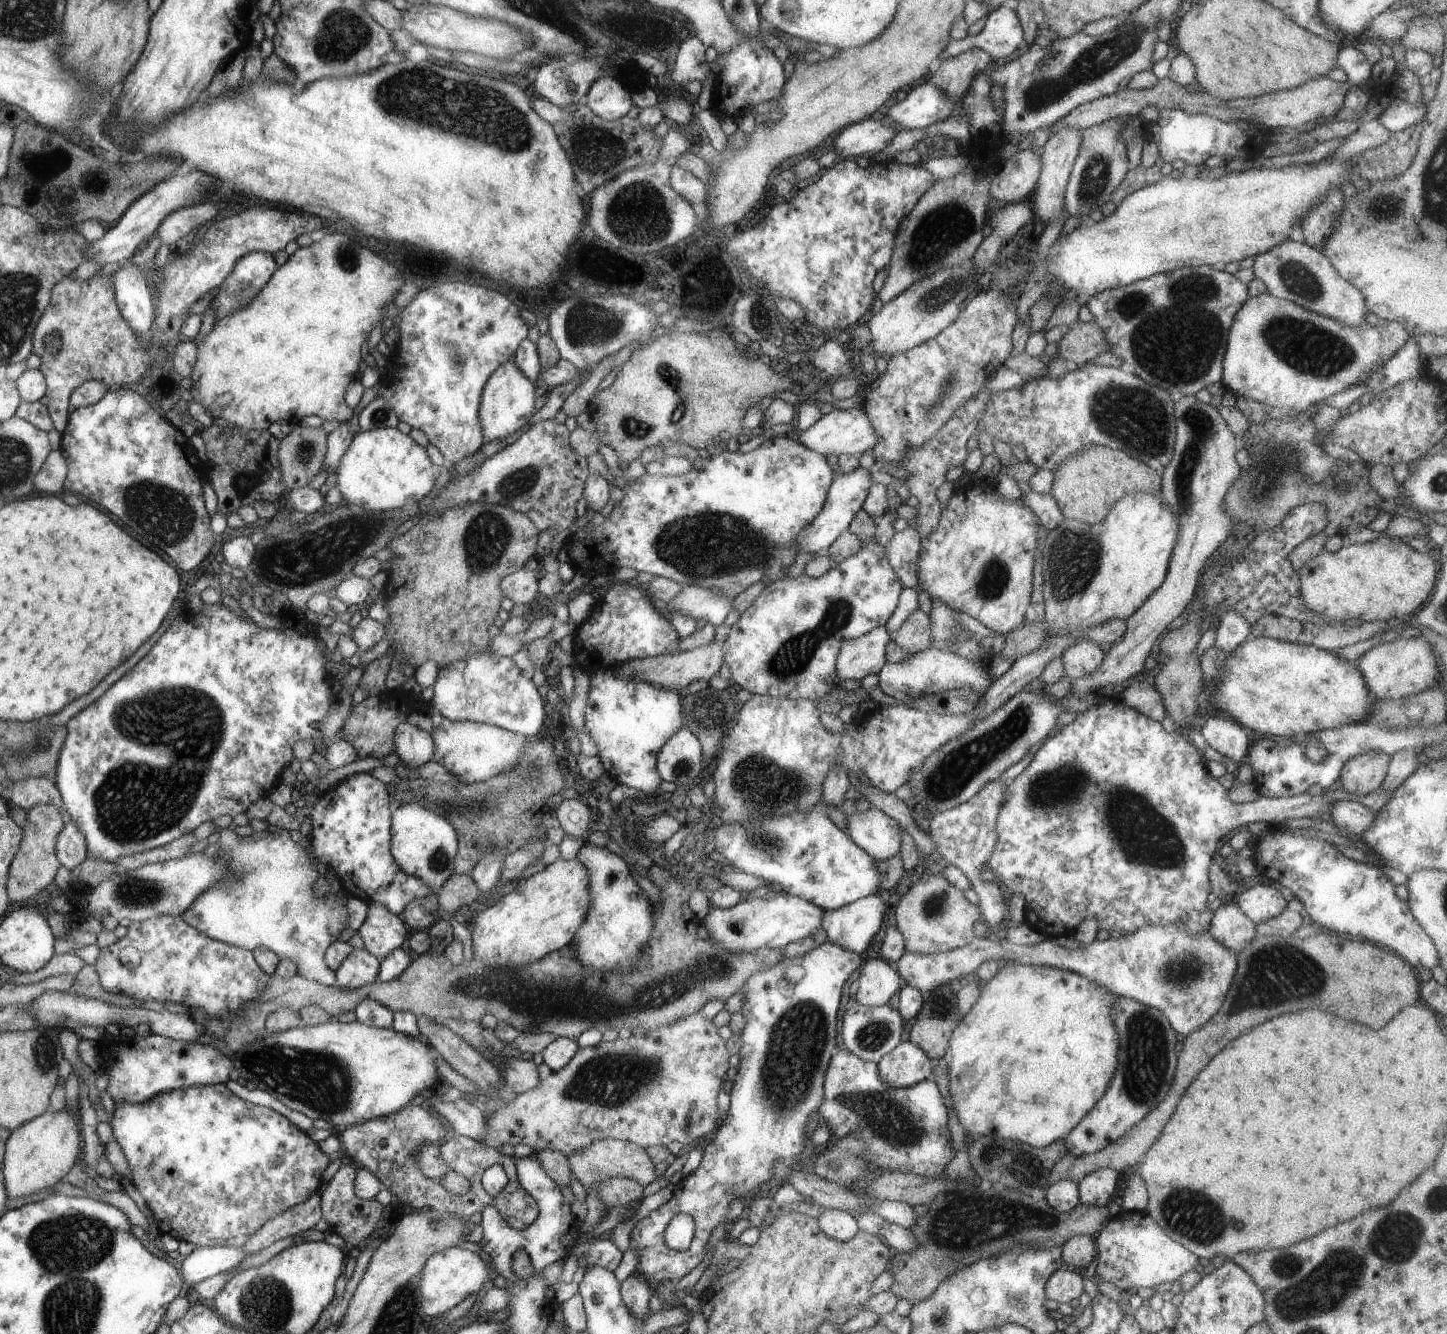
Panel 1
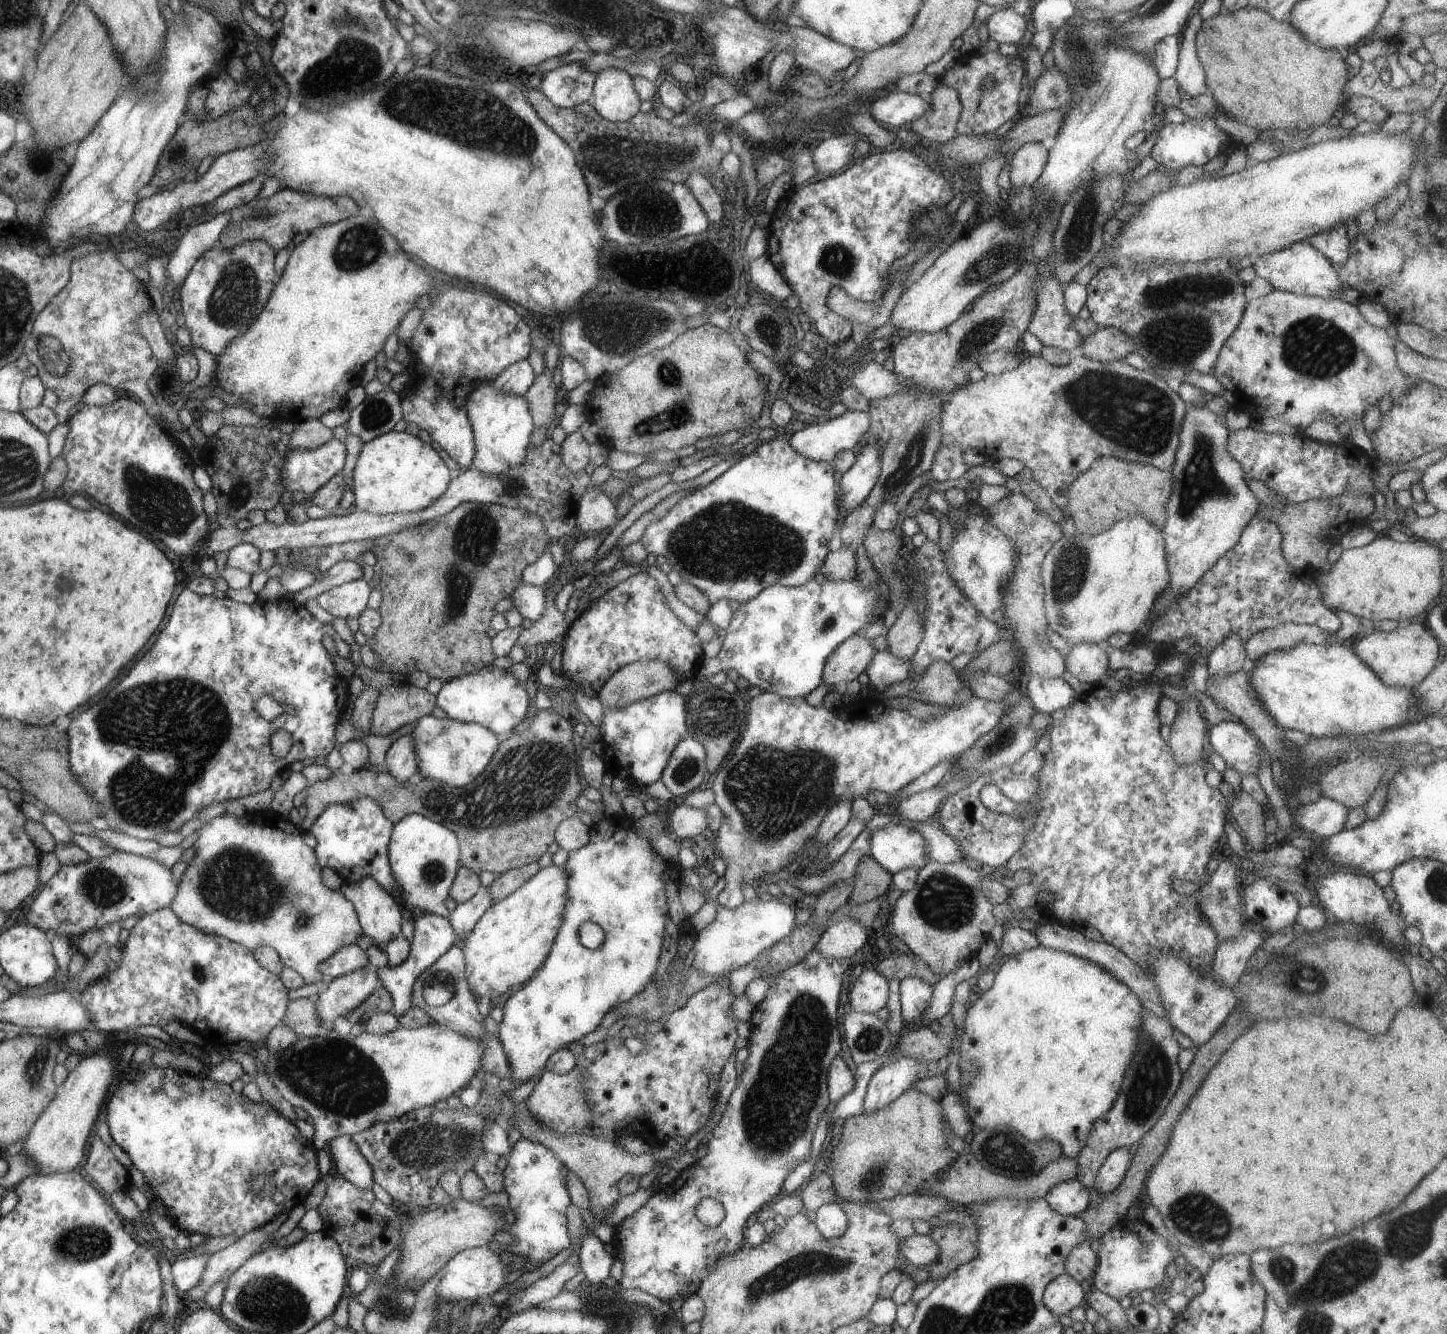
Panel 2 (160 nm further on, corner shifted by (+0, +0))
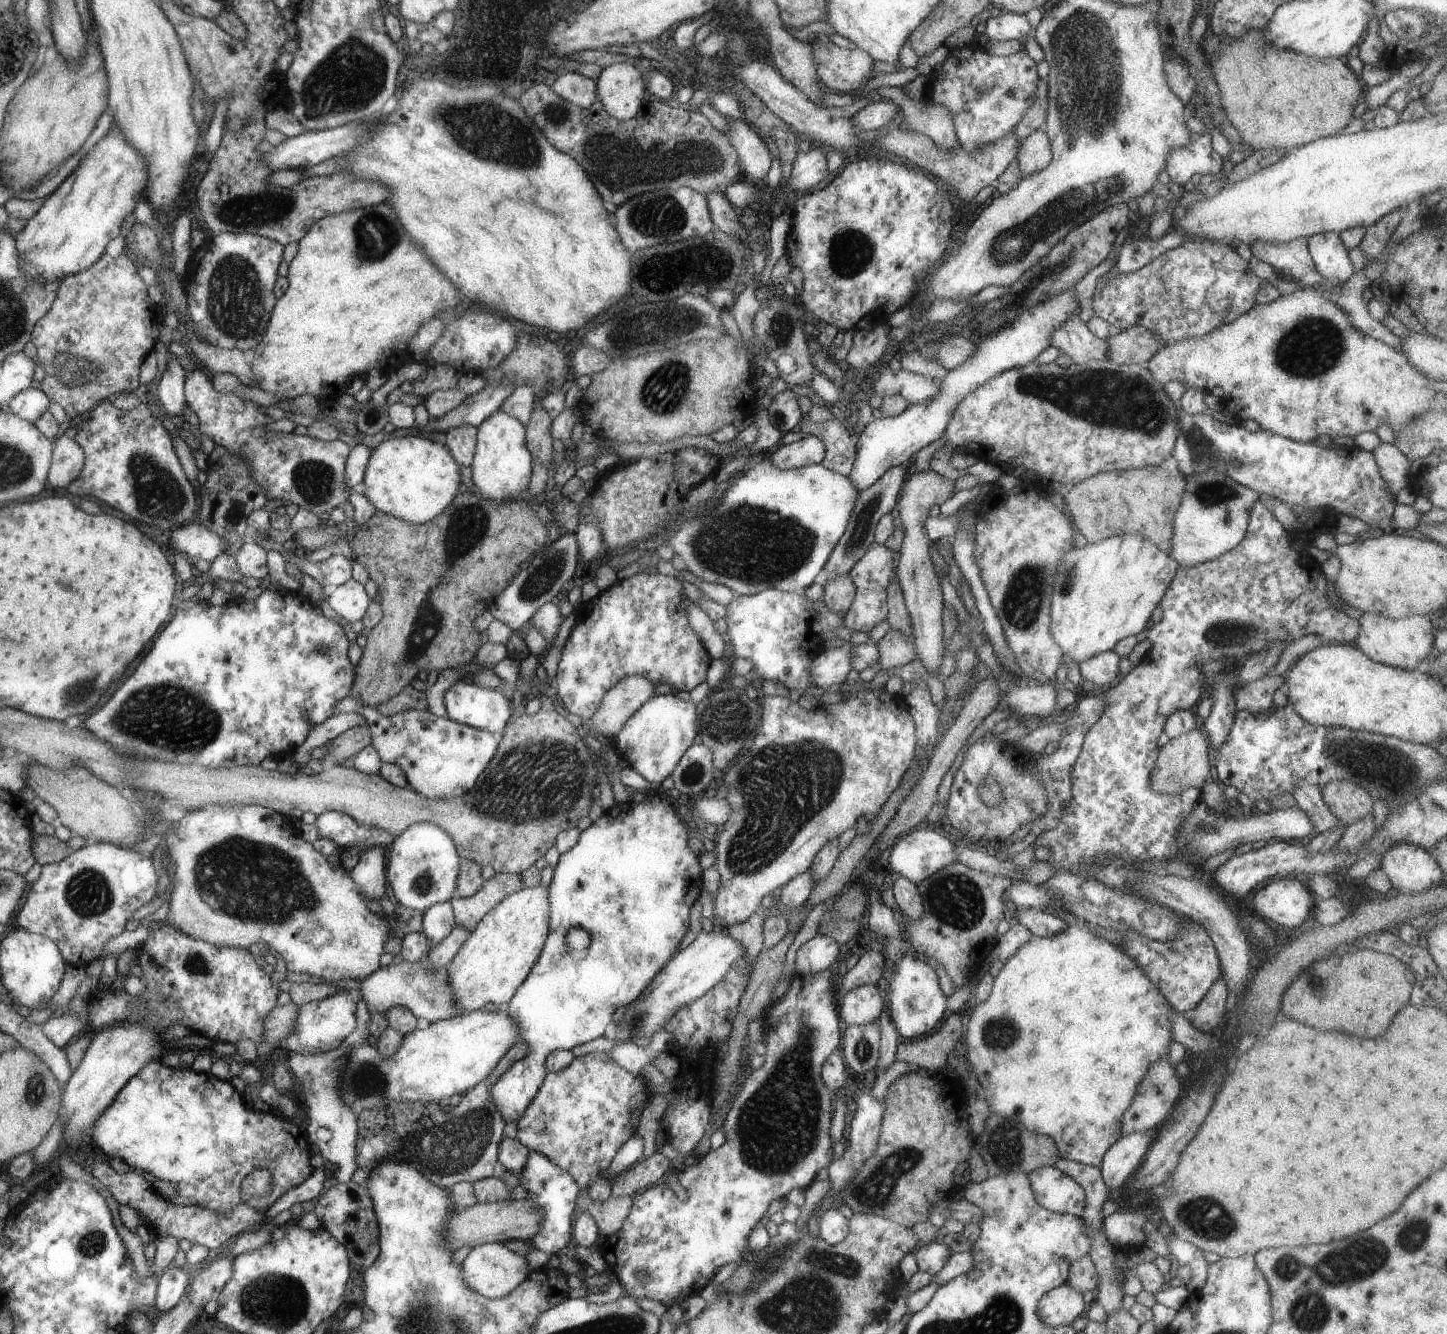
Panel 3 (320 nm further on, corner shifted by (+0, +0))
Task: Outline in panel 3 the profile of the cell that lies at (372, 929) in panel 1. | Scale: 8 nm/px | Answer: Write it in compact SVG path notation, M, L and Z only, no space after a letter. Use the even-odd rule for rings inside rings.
M368 848L366 854L361 854L360 861L349 872L350 878L358 886L362 896L366 899L382 898L384 896L384 886L386 886L386 876L388 868L384 862L384 848Z

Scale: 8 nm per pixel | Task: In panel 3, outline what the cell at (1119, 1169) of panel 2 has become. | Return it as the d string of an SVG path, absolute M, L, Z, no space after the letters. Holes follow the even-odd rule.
M1134 1133L1122 1136L1104 1154L1099 1169L1106 1187L1115 1189L1130 1181L1139 1170L1143 1159L1154 1142L1154 1133Z

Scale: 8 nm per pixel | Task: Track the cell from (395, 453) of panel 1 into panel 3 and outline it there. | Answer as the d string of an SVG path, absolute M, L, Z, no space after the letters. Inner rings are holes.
M420 436L396 437L383 441L374 448L362 483L368 502L376 508L376 511L409 521L414 525L430 523L430 520L437 519L457 499L460 484L463 484L460 482L460 464L456 458L452 458L453 454L448 450L440 446L440 443Z

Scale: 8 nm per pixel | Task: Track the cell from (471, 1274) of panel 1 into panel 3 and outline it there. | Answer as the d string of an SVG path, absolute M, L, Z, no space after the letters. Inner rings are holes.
M486 1243L474 1247L466 1260L462 1262L465 1284L480 1293L482 1297L489 1299L500 1299L510 1295L514 1288L519 1288L532 1274L525 1256L520 1256L506 1248L504 1243Z

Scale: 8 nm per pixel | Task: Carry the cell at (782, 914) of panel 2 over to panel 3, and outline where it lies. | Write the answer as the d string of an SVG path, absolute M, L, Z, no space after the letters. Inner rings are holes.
M726 930L701 931L690 946L680 950L678 956L674 956L674 960L666 964L666 968L654 980L654 984L650 984L650 988L642 992L639 998L628 1006L624 1018L609 1025L605 1038L614 1040L615 1045L620 1045L633 1043L636 1038L653 1036L654 1033L664 1029L666 1024L683 1007L686 1007L686 1004L694 1003L694 1000L705 996L706 992L726 976L732 964L745 955L746 948Z

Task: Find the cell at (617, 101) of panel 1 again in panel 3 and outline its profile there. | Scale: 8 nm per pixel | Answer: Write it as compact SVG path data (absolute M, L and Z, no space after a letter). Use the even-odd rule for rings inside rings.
M620 63L610 64L608 68L600 70L602 74L597 79L597 100L605 106L606 112L610 116L616 116L618 120L628 120L640 115L644 109L642 107L642 98L646 94L646 86L642 82L643 74L638 72L634 64Z

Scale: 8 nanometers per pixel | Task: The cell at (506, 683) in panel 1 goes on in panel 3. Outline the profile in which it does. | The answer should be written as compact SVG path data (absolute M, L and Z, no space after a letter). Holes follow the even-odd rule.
M464 680L448 688L444 706L449 720L492 733L502 730L512 716L512 706L504 692L486 690Z

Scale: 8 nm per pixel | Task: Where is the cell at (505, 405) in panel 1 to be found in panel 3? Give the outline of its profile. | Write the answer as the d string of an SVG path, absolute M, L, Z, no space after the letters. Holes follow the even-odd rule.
M500 409L477 427L478 460L473 460L471 465L472 482L478 488L477 495L496 504L519 500L519 495L528 489L534 472L527 434L527 428L519 419Z

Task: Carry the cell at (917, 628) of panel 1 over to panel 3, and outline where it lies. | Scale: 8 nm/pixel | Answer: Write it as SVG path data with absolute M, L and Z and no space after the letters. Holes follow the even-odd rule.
M890 630L877 644L881 669L902 667L917 659L913 638L906 638L896 630Z

